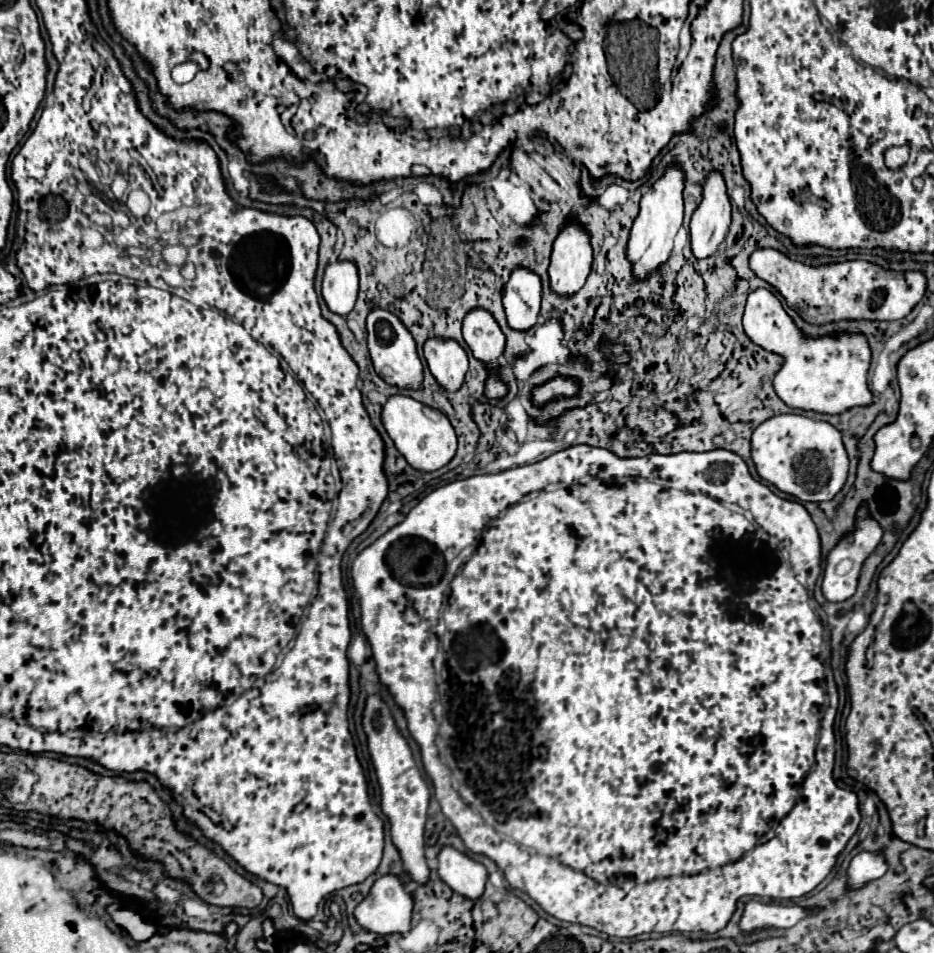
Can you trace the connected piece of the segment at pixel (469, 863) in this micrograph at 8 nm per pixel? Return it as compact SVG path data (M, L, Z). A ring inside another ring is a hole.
M452 845L442 847L438 853L438 875L448 887L468 899L478 899L484 893L484 883L488 879L482 863Z

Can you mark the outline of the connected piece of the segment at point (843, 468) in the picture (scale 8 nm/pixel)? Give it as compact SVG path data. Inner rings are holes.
M776 415L758 425L752 433L752 461L758 475L778 487L780 491L794 495L800 501L830 501L844 485L848 475L848 455L842 445L842 435L826 421L816 421L804 415Z

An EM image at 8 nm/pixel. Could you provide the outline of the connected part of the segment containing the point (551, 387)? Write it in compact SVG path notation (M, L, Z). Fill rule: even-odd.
M556 375L556 377L548 379L546 383L534 387L530 393L532 393L532 405L542 409L550 401L576 397L580 393L580 385L578 385L578 377Z

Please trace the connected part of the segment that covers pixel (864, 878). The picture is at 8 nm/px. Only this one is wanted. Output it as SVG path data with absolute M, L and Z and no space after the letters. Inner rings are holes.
M858 853L848 867L848 889L860 889L862 885L880 879L886 873L888 865L882 853Z

